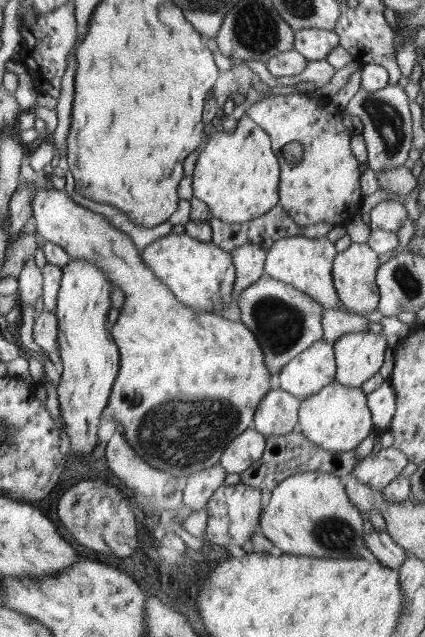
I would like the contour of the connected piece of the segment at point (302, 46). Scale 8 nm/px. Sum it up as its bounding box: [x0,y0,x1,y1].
[294,28,340,61]

